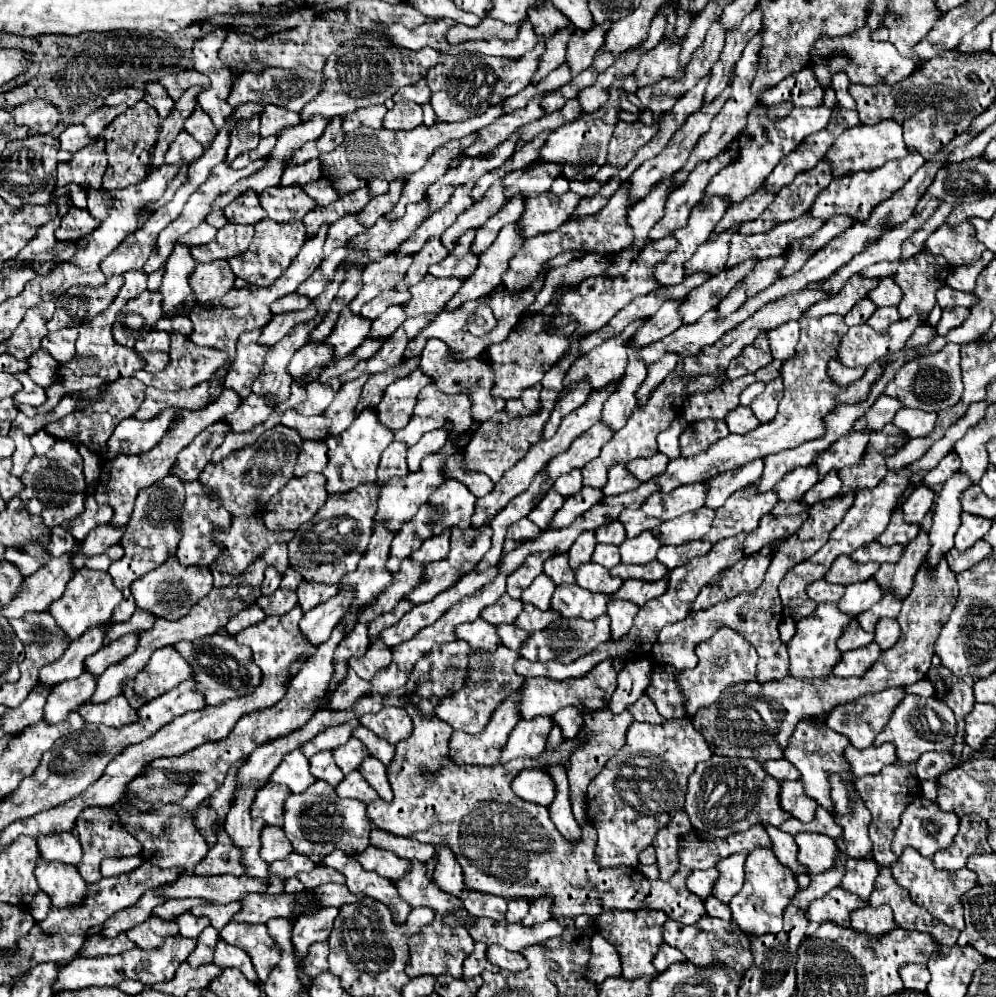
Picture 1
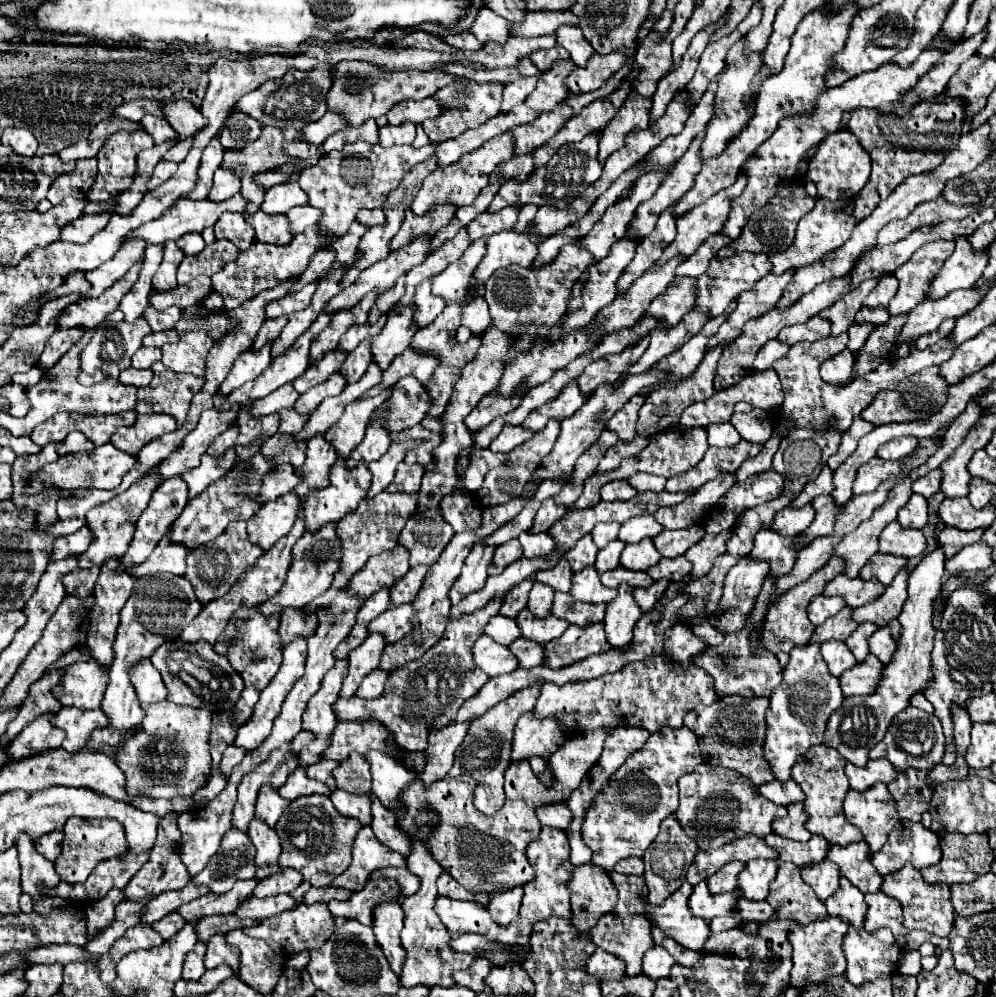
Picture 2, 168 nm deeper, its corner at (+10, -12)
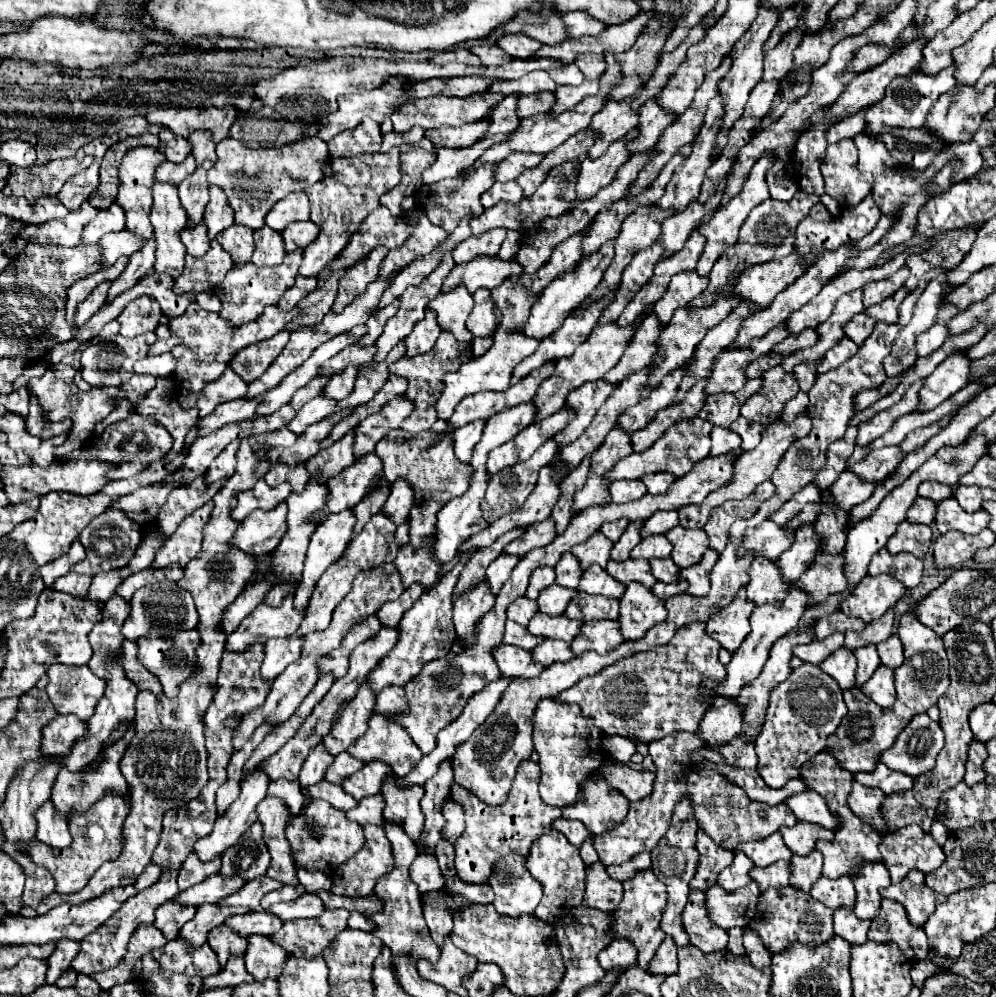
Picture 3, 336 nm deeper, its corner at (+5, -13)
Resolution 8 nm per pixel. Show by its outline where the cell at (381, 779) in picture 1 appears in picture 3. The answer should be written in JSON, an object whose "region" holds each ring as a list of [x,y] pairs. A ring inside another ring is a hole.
{"region":[[[384,824],[384,830],[388,832],[388,840],[392,842],[396,868],[388,872],[386,876],[382,876],[376,884],[376,896],[384,900],[384,912],[370,916],[376,922],[374,934],[392,950],[392,954],[404,954],[410,958],[410,962],[418,962],[418,960],[436,962],[440,958],[440,948],[434,944],[434,940],[428,934],[428,926],[422,916],[420,892],[416,884],[410,880],[410,864],[418,856],[418,848],[414,846],[414,842],[408,838],[408,834],[402,828],[394,824]]]}

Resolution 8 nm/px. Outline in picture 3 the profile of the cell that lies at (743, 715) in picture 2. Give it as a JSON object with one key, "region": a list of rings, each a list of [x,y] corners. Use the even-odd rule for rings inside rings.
{"region":[[[736,736],[736,740],[732,740],[732,744],[726,744],[724,748],[716,748],[718,754],[722,754],[726,758],[728,764],[732,764],[734,768],[752,768],[756,770],[756,752],[754,752],[754,744],[748,744],[744,740],[744,736]]]}

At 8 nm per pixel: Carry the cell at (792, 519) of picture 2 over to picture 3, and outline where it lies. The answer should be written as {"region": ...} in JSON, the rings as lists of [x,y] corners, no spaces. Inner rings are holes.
{"region":[[[764,520],[756,528],[744,530],[744,542],[738,548],[738,556],[746,556],[748,552],[762,558],[778,558],[784,550],[792,546],[792,536],[784,536],[784,528]]]}

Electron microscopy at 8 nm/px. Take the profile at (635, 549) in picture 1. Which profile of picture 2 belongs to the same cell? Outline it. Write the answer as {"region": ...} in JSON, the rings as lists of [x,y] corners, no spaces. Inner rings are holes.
{"region":[[[651,539],[627,543],[621,553],[621,565],[629,571],[647,571],[659,559],[661,555],[655,551],[655,545]]]}

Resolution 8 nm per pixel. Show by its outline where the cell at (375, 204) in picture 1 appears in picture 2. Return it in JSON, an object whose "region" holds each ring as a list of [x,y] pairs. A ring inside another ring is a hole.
{"region":[[[355,221],[345,235],[341,235],[339,239],[335,239],[335,241],[329,245],[329,249],[335,249],[335,253],[337,253],[337,261],[333,263],[333,267],[347,265],[347,263],[351,263],[351,259],[355,259],[359,239],[365,235],[365,231],[367,231],[367,227],[365,227],[363,223],[357,223],[357,221]]]}

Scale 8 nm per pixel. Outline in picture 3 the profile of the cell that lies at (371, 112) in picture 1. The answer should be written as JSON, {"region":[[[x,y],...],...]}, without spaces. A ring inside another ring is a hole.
{"region":[[[364,120],[358,128],[338,134],[328,142],[330,158],[354,156],[354,154],[374,154],[380,152],[380,126],[374,120]]]}

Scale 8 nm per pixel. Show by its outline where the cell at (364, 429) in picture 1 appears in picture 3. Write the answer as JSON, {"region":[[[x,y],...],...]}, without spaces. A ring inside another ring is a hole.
{"region":[[[352,510],[332,514],[324,524],[316,528],[312,534],[302,580],[294,592],[294,608],[298,612],[304,612],[308,606],[308,600],[316,588],[316,580],[326,572],[330,564],[334,564],[342,552],[346,550],[348,542],[352,540],[352,528],[356,524],[356,518],[352,516]]]}

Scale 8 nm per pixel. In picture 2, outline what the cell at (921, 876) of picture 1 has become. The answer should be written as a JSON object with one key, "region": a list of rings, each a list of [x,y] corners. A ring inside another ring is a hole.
{"region":[[[905,865],[899,871],[883,877],[881,891],[901,903],[907,929],[923,929],[923,931],[939,935],[939,937],[949,937],[949,933],[953,929],[955,909],[953,909],[953,903],[951,903],[951,889],[947,885],[943,885],[943,883],[929,885],[929,883],[923,881],[921,873],[915,867]]]}

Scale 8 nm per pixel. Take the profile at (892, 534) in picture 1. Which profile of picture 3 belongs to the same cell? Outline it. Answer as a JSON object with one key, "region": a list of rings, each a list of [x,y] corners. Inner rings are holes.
{"region":[[[908,520],[902,522],[896,530],[896,534],[888,540],[886,548],[892,554],[910,552],[916,558],[924,558],[932,542],[932,530],[926,524],[910,524]]]}

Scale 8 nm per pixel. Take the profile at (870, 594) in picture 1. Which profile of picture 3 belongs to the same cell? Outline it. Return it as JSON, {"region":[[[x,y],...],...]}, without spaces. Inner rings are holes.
{"region":[[[830,636],[828,640],[812,640],[810,644],[804,644],[804,646],[796,646],[792,650],[794,656],[798,656],[802,662],[810,662],[810,664],[822,664],[834,650],[842,648],[844,644],[844,636]]]}

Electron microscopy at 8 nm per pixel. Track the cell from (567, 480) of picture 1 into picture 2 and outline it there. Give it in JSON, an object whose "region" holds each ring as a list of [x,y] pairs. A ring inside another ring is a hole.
{"region":[[[551,497],[545,499],[535,515],[535,523],[533,523],[531,531],[547,531],[547,527],[551,527],[555,521],[559,521],[565,513],[567,513],[567,507],[557,505]]]}

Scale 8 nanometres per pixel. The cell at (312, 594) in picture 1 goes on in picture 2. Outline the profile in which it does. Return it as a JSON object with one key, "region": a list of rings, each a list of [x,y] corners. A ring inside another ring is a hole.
{"region":[[[289,607],[287,611],[283,611],[283,615],[281,615],[281,627],[279,627],[283,647],[291,639],[295,639],[297,635],[309,637],[311,631],[315,631],[315,627],[317,627],[317,615],[315,615],[315,611]]]}

